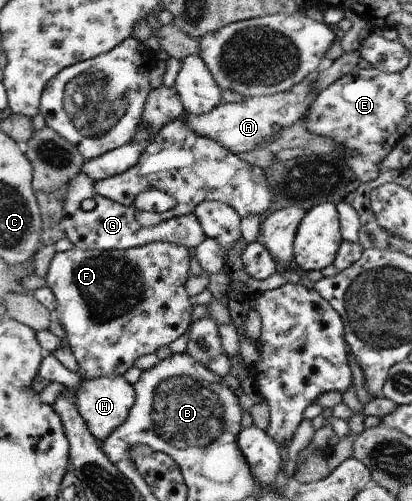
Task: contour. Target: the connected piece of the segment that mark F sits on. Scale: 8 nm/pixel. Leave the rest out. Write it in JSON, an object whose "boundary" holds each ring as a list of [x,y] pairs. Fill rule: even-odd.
{"boundary":[[[163,241],[108,251],[84,251],[75,247],[56,252],[45,279],[56,298],[53,316],[66,330],[65,338],[77,359],[82,379],[123,376],[134,367],[136,359],[156,353],[158,347],[172,343],[189,328],[194,303],[186,293],[185,283],[191,276],[191,257],[187,247]]]}

